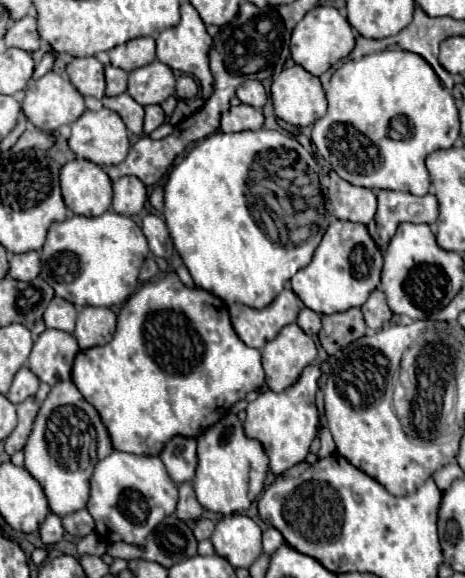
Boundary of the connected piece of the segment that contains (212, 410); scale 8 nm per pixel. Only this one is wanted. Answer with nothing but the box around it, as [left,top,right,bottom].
[72,272,264,456]

